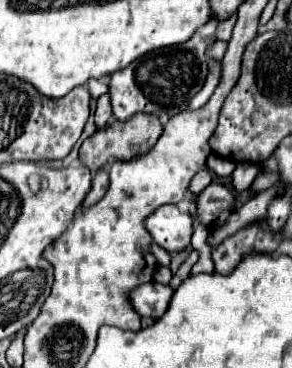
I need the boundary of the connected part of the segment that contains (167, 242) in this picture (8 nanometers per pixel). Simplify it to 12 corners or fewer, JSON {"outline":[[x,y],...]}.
{"outline":[[159,206],[145,226],[169,254],[191,246],[193,218]]}

